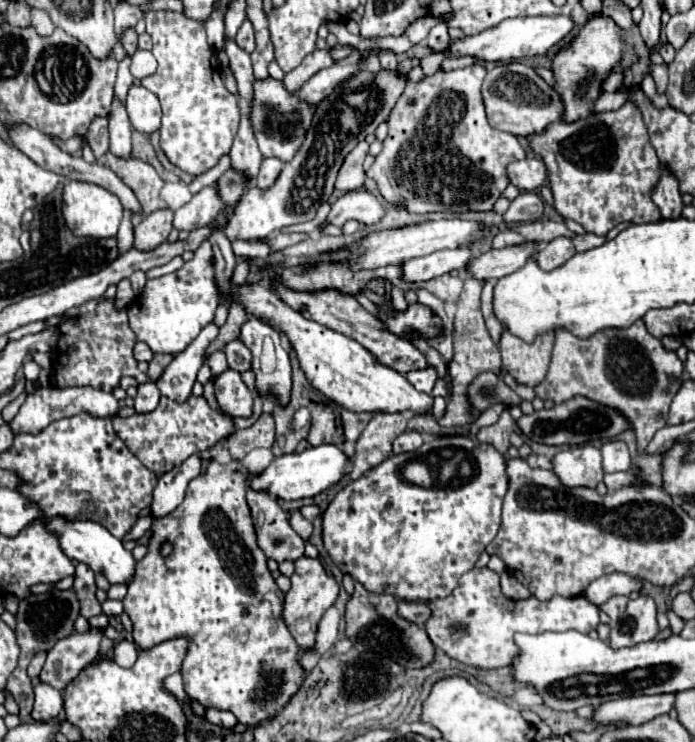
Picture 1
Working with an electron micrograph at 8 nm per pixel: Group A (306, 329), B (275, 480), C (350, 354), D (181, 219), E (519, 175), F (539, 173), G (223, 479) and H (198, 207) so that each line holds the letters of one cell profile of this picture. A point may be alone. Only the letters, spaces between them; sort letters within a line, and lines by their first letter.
A C
B
D H
E F
G

